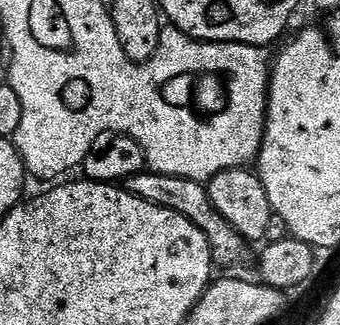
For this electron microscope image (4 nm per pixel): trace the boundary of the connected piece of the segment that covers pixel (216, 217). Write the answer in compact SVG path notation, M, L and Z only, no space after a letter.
M143 173L126 180L124 189L144 201L155 203L158 207L167 207L180 213L180 217L188 217L188 221L192 221L192 225L196 225L196 229L204 233L210 250L210 261L215 268L234 267L241 261L242 254L248 247L247 240L240 233L236 233L236 229L232 229L232 225L228 225L224 217L220 217L220 213L210 203L209 190L203 184L184 177Z

